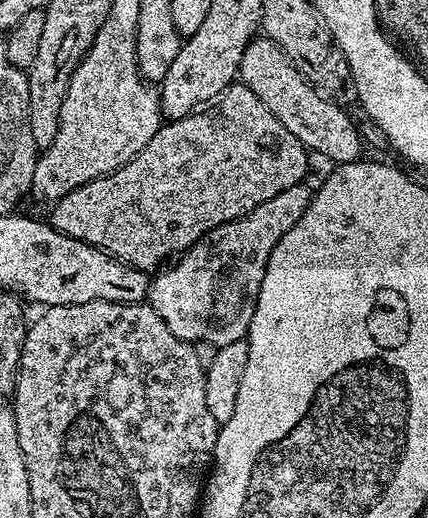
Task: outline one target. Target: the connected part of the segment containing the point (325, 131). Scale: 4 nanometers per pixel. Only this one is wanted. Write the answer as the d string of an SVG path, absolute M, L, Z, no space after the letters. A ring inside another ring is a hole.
M258 36L249 43L243 52L239 78L259 96L259 100L263 100L263 104L267 104L267 108L271 108L271 112L275 112L275 116L279 116L283 128L302 142L306 150L330 158L333 164L356 162L362 157L361 134L357 131L357 122L349 119L345 111L348 109L318 90L272 38Z

